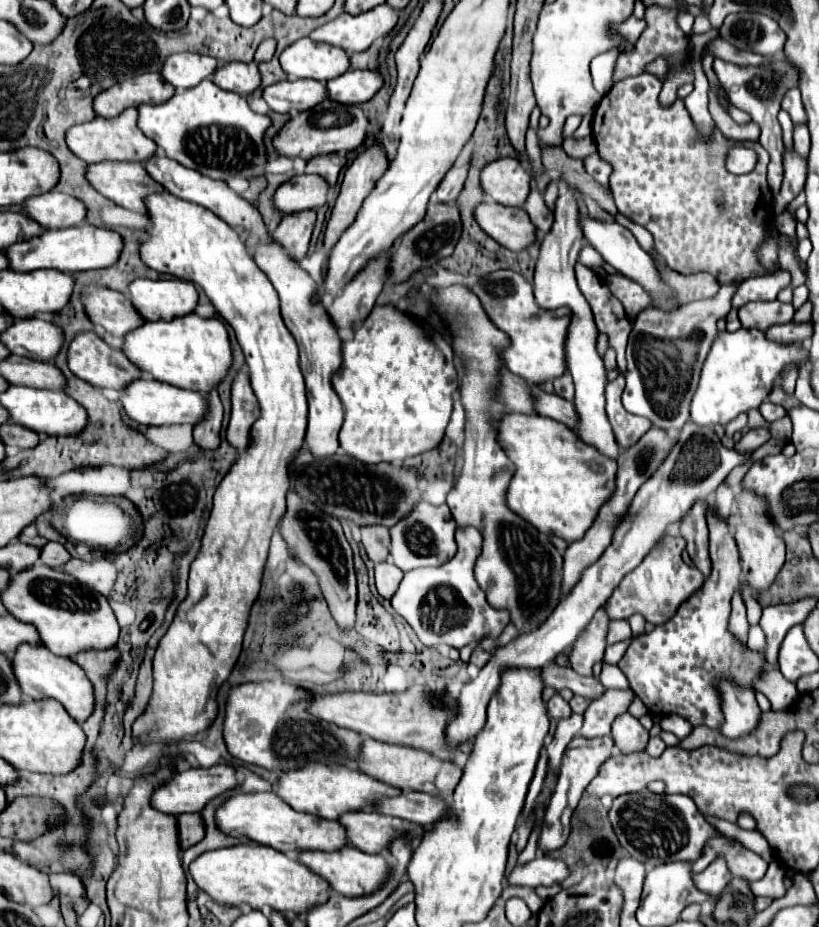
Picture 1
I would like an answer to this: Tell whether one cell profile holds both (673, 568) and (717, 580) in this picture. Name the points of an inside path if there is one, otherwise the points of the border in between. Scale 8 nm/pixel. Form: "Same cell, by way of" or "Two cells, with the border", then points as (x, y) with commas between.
Two cells, with the border (655, 625), (664, 624), (667, 620), (670, 620), (677, 613), (679, 606), (703, 585), (704, 577)

